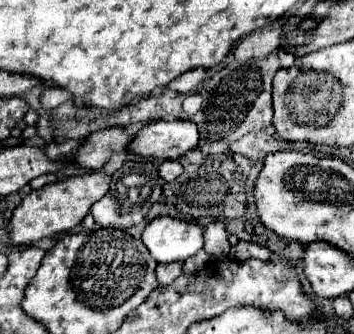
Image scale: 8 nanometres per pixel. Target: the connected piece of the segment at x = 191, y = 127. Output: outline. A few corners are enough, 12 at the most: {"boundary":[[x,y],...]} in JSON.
{"boundary":[[154,121],[130,151],[180,159],[198,147],[192,121]]}

